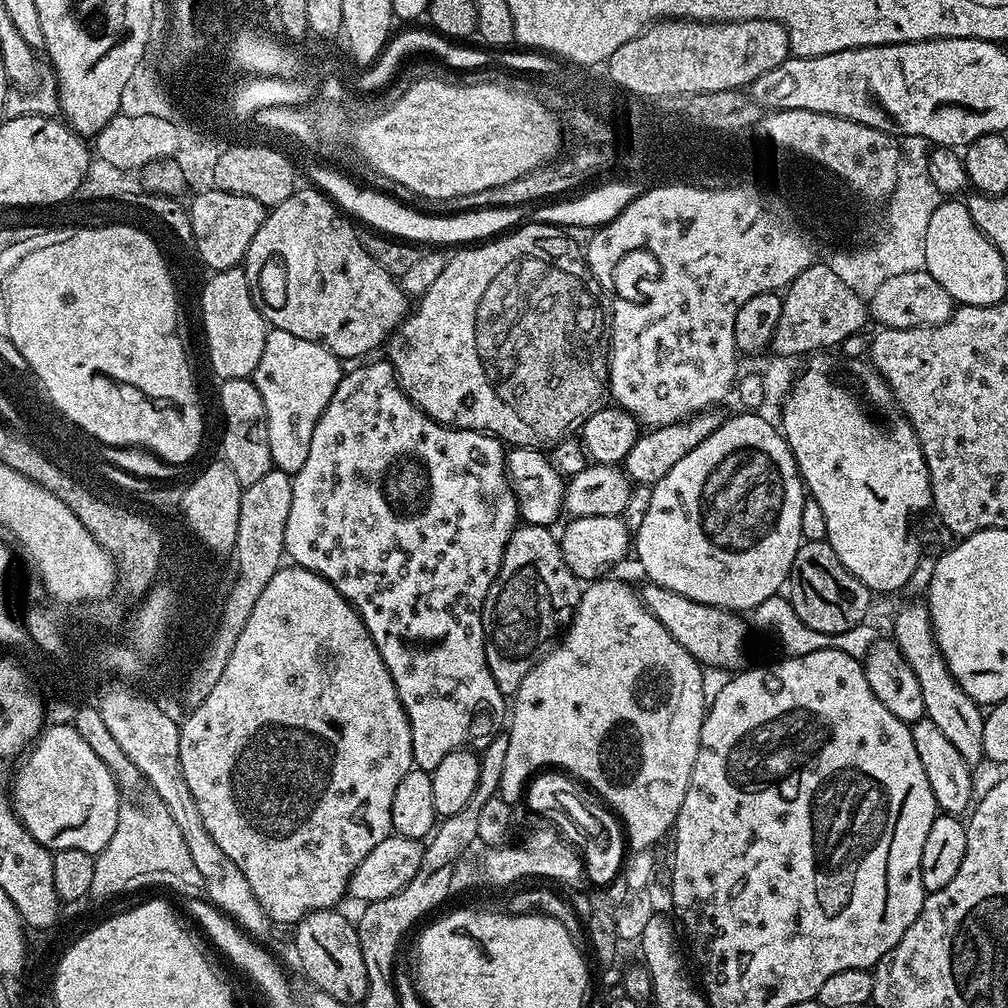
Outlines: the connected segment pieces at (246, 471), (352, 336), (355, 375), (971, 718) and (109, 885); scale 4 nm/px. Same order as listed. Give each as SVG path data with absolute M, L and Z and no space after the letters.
M251 379L225 380L219 386L221 387L220 408L224 411L224 456L222 460L230 466L230 470L234 470L234 478L238 478L242 486L247 486L266 478L266 474L273 471L270 438L266 434L266 406L262 406L262 394L258 394Z
M312 186L307 187L304 189L301 187L299 190L293 191L292 196L286 198L286 202L275 205L265 215L262 226L258 226L258 234L254 234L254 242L250 242L250 246L246 250L242 261L242 267L248 279L252 297L256 303L256 307L264 315L265 321L272 328L286 330L286 334L294 334L294 338L306 338L310 342L320 344L324 348L329 348L335 356L341 358L347 358L347 356L364 356L367 352L374 351L380 343L381 347L391 337L392 333L403 324L404 317L410 311L409 297L405 296L404 291L400 289L397 277L392 276L383 269L359 244L359 240L356 237L357 229L354 227L353 221L321 191Z
M381 358L373 364L364 364L353 372L345 371L341 375L338 390L334 390L322 418L318 418L318 426L314 426L314 439L310 442L306 463L292 477L290 518L286 518L284 550L293 565L329 580L356 608L370 638L374 638L374 646L378 646L378 654L382 654L382 662L386 662L386 670L390 670L390 678L394 678L398 698L410 722L412 762L423 772L433 772L438 762L446 758L446 754L476 746L472 744L487 744L501 731L500 723L503 720L505 723L506 697L502 690L498 690L498 682L494 682L494 674L490 674L490 666L486 662L482 614L486 594L502 566L506 542L510 542L512 531L518 526L519 520L520 508L516 504L516 495L512 493L512 482L508 479L506 448L495 436L471 432L465 428L450 428L446 424L439 424L437 420L431 420L401 390L396 381L396 372L387 359Z
M904 603L908 604L902 605L892 620L890 636L906 658L910 670L914 670L914 678L918 678L918 686L922 686L924 715L927 720L934 722L934 726L938 726L938 730L942 730L942 734L946 734L946 739L957 748L962 758L968 760L969 765L976 766L979 760L985 759L982 742L985 713L981 705L976 704L974 698L970 698L970 694L962 690L962 686L958 686L954 674L950 674L940 648L936 644L936 636L932 633L932 619L928 613L927 603Z
M159 802L121 803L114 838L110 838L104 849L95 853L95 857L94 882L90 893L100 900L122 895L131 884L140 888L151 880L156 884L180 884L185 897L199 897L204 886L202 874L198 874L198 866L194 866L194 858L190 858L190 846L186 846L182 833L178 831L178 822L170 818Z

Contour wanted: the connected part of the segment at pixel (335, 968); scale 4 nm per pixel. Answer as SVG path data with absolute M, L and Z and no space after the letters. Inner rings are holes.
M339 909L312 911L295 925L294 948L300 966L317 991L330 994L346 1006L361 1005L368 989L366 962L358 944L353 921L339 913Z

